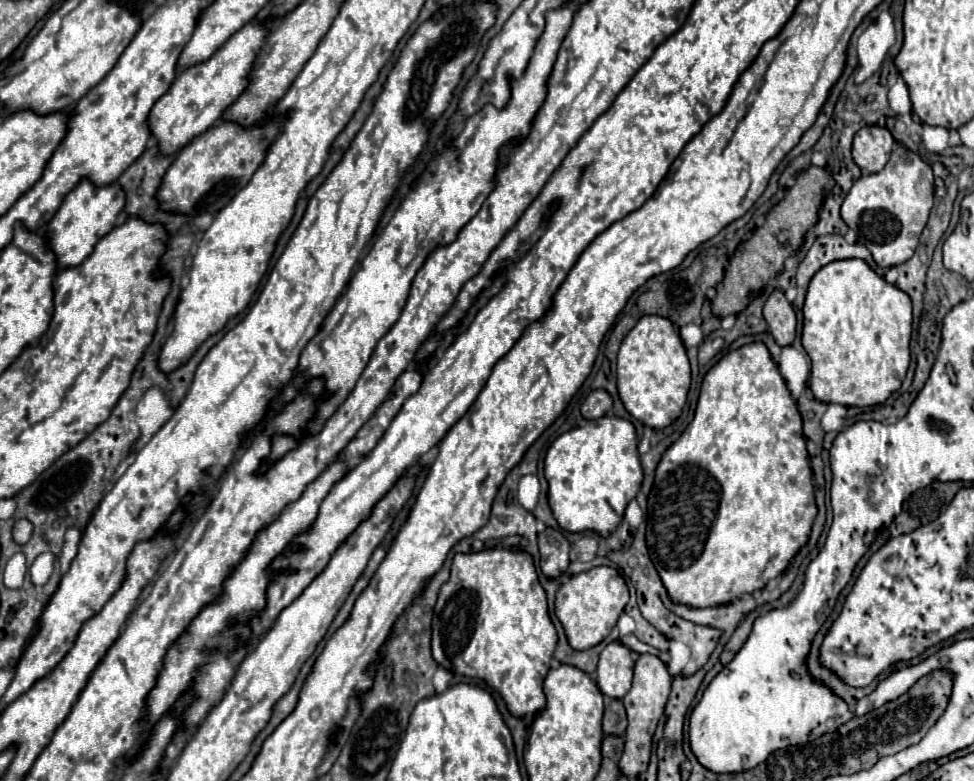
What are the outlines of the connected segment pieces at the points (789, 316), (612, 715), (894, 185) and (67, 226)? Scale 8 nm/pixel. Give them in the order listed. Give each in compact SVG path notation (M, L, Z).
M775 290L765 306L763 306L763 316L767 320L769 332L773 334L775 342L779 346L789 346L795 340L795 310L791 306L791 302L785 298L783 290Z
M607 698L605 714L603 714L603 732L623 736L625 728L627 728L627 716L625 716L623 702L617 698Z
M895 142L891 160L887 166L873 174L863 174L841 206L841 218L859 236L857 242L867 246L873 260L885 266L897 266L909 260L919 244L919 236L927 224L929 210L933 206L933 170L919 154L907 146Z
M81 178L81 182L65 196L47 228L49 246L57 256L59 268L79 266L79 262L83 262L83 258L91 254L99 238L103 238L107 232L113 230L123 206L125 206L125 192L117 182L107 186L95 186L89 178Z

